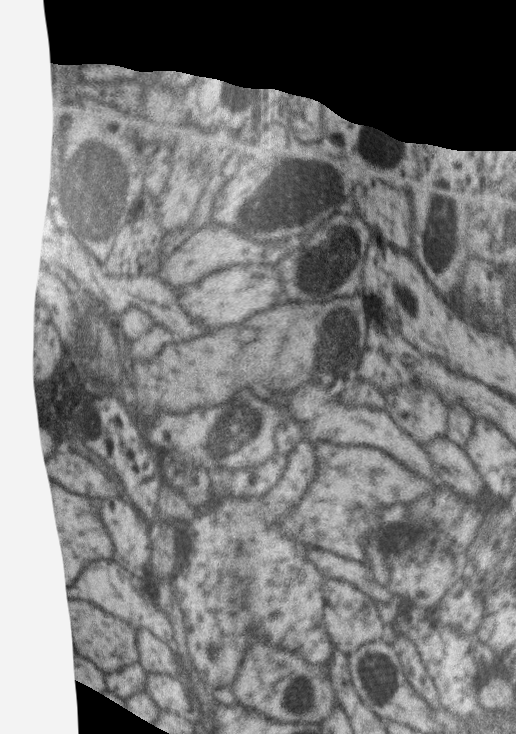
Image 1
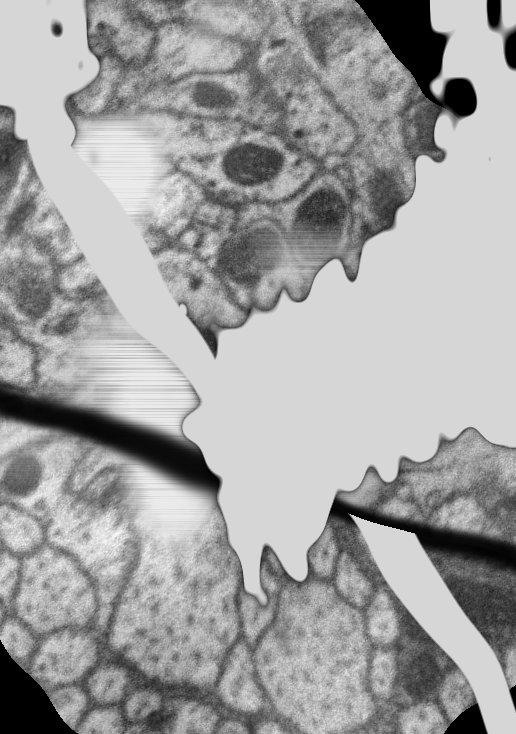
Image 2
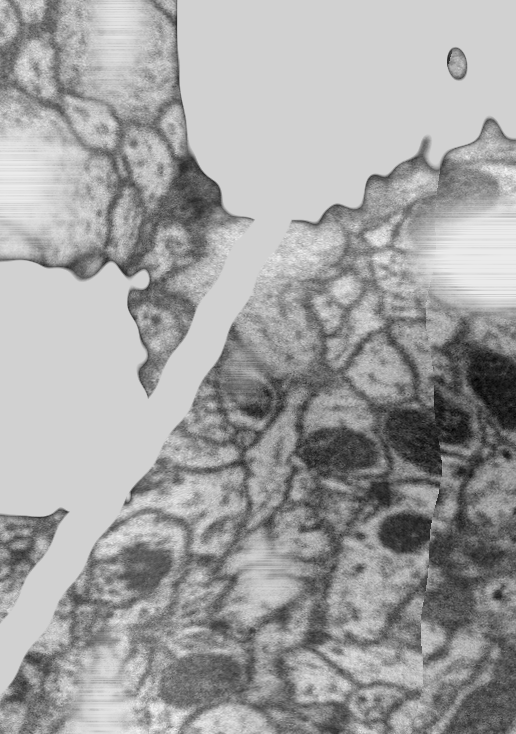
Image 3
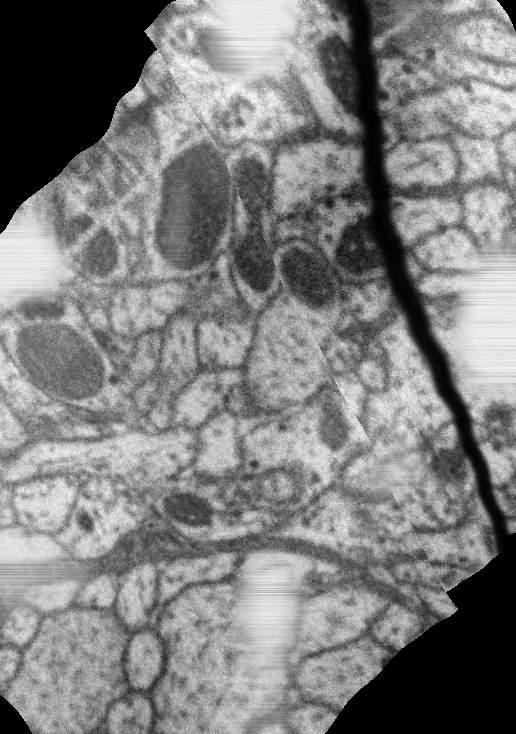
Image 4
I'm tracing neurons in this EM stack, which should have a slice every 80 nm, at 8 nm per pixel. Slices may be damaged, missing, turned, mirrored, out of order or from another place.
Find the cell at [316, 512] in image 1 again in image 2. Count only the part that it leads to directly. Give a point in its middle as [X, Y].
[15, 284]

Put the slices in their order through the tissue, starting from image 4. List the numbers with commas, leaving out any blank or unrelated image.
4, 1, 3, 2

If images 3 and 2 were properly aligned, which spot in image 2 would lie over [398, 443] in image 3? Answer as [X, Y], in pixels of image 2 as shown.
[298, 242]

